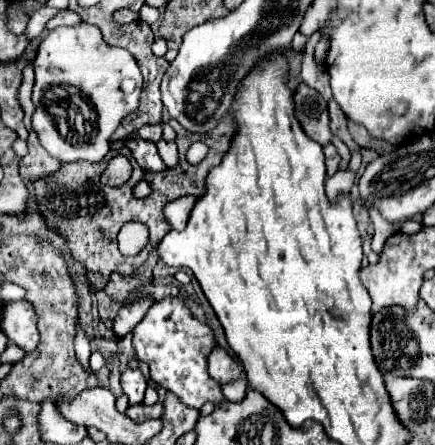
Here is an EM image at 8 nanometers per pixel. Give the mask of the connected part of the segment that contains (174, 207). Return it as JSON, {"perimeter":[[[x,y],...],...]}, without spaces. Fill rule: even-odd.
{"perimeter":[[[185,196],[185,198],[173,200],[173,202],[169,202],[169,206],[165,206],[165,220],[173,230],[185,228],[195,200],[197,200],[195,196]]]}

